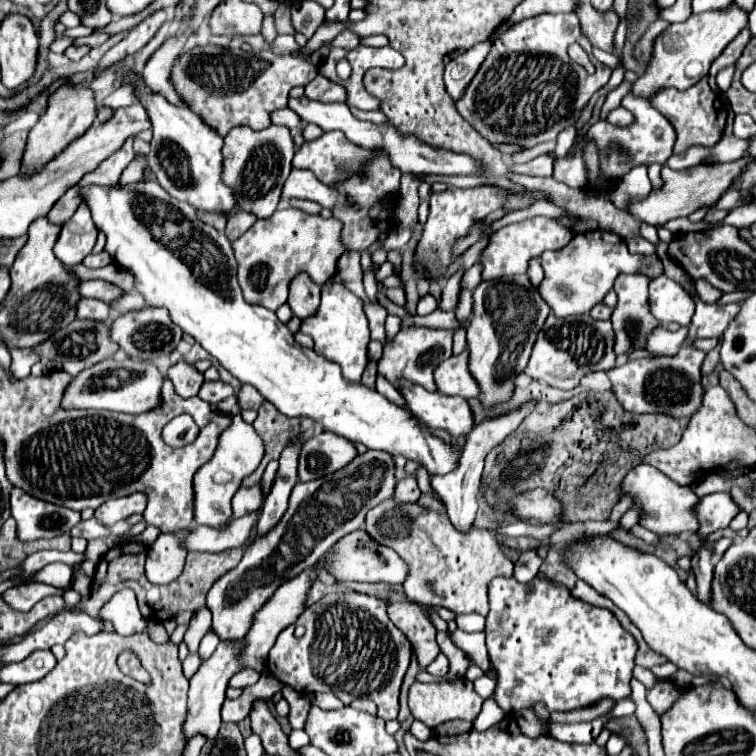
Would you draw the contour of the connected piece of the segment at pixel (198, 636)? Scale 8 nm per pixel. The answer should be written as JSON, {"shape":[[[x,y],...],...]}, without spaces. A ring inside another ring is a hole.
{"shape":[[[205,606],[192,615],[192,621],[190,621],[190,629],[188,633],[184,635],[184,643],[188,647],[190,653],[196,653],[198,651],[198,645],[202,641],[202,637],[206,635],[206,631],[210,629],[210,611]]]}

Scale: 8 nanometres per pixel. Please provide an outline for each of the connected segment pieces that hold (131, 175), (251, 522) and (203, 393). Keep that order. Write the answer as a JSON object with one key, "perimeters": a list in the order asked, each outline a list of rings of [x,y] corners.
{"perimeters":[[[[136,155],[136,159],[124,169],[124,173],[122,173],[118,185],[130,185],[130,183],[138,181],[140,175],[142,175],[142,169],[144,169],[144,167],[146,167],[146,161],[142,161],[140,155]]],[[[256,513],[234,519],[226,523],[226,527],[218,527],[218,529],[196,525],[186,535],[184,545],[188,547],[188,551],[210,551],[210,553],[242,547],[254,525],[256,525]]],[[[204,381],[198,397],[204,399],[206,403],[220,403],[220,401],[232,397],[234,393],[236,393],[234,387],[224,381]]]]}

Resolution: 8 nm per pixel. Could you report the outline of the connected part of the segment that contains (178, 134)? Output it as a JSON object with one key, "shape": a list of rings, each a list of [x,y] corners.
{"shape":[[[130,73],[124,83],[138,83],[140,91],[140,103],[146,107],[150,121],[152,121],[152,131],[154,139],[150,143],[150,153],[148,153],[148,165],[154,171],[158,183],[162,189],[166,189],[172,197],[190,203],[198,211],[206,213],[224,213],[226,217],[232,217],[238,203],[234,199],[234,193],[230,187],[224,185],[222,181],[222,145],[224,139],[216,135],[216,131],[206,125],[194,111],[184,109],[184,107],[174,107],[166,103],[162,95],[152,93],[136,73]]]}

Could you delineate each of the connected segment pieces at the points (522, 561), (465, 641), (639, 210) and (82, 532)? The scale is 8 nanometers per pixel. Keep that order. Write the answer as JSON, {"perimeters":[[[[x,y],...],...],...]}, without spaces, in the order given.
{"perimeters":[[[[526,551],[520,555],[520,559],[514,565],[514,577],[520,583],[528,583],[532,577],[538,575],[542,559],[536,555],[536,551]]],[[[456,629],[456,631],[452,631],[450,639],[456,647],[466,651],[470,661],[476,663],[484,673],[488,673],[492,669],[488,651],[486,651],[486,643],[484,643],[484,633],[466,633],[462,629]]],[[[742,157],[738,161],[732,163],[718,163],[718,165],[696,165],[696,167],[688,167],[682,171],[672,171],[666,165],[662,167],[662,187],[660,189],[652,189],[648,193],[648,197],[644,197],[640,203],[630,203],[628,213],[632,217],[636,217],[642,223],[660,227],[672,219],[678,217],[688,217],[690,213],[694,213],[696,209],[704,207],[704,205],[714,205],[732,185],[732,181],[736,179],[736,175],[742,173],[742,169],[752,161],[752,157]]],[[[88,519],[88,521],[80,521],[72,531],[70,531],[72,537],[84,537],[88,541],[92,539],[106,539],[110,535],[110,529],[104,527],[102,523],[98,523],[98,519]]]]}

